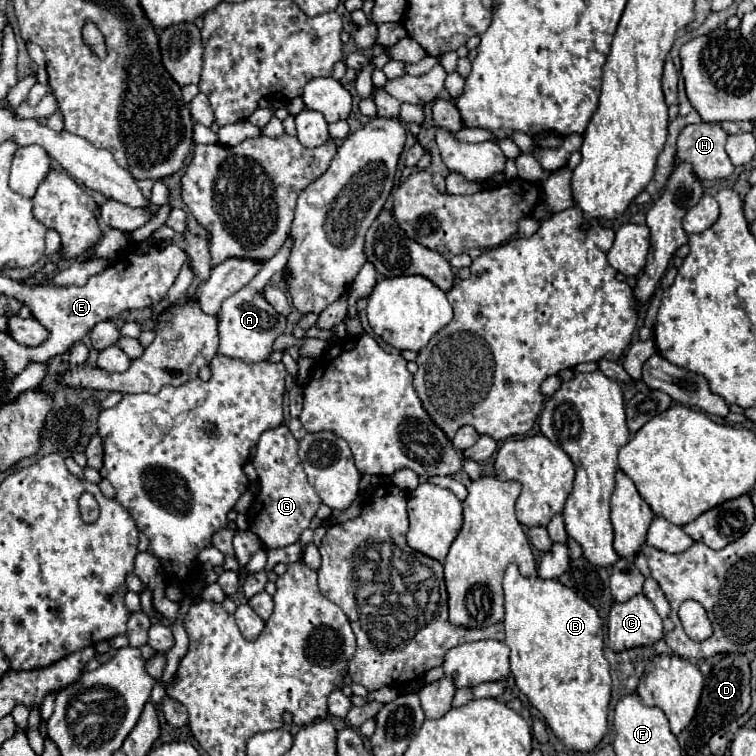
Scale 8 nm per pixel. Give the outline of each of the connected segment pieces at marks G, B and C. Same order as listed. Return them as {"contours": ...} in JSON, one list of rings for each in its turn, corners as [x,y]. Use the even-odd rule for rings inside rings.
{"contours":[[[[279,425],[275,429],[265,431],[257,443],[253,467],[259,475],[257,479],[259,491],[255,495],[253,505],[247,511],[247,521],[249,521],[249,531],[261,539],[265,551],[297,543],[299,535],[309,527],[311,519],[315,517],[321,505],[319,495],[307,483],[307,475],[297,457],[297,451],[299,451],[299,441],[291,435],[287,425]]],[[[509,565],[505,579],[505,645],[511,649],[511,675],[517,687],[527,695],[529,703],[545,717],[551,731],[573,751],[595,749],[609,731],[609,699],[611,675],[609,663],[603,657],[603,621],[597,609],[581,599],[573,589],[565,587],[559,579],[523,577],[517,565]]],[[[643,593],[625,603],[615,603],[609,611],[609,647],[623,651],[653,645],[663,637],[663,623],[651,601]]]]}

